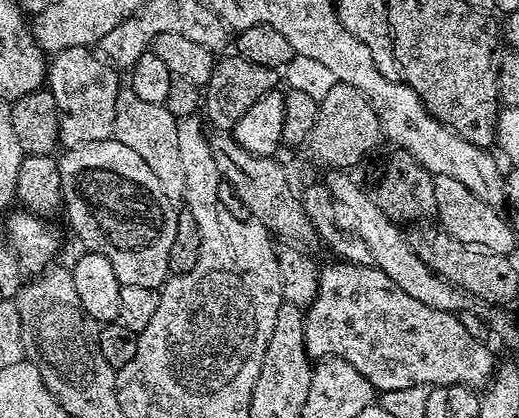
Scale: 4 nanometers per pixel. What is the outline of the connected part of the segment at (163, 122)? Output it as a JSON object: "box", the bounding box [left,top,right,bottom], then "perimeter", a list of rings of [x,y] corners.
{"box":[114,91,184,194],"perimeter":[[[121,91],[116,103],[114,138],[130,146],[130,150],[134,150],[144,159],[146,166],[154,170],[165,192],[169,194],[180,194],[184,190],[182,158],[178,154],[178,142],[176,141],[176,122],[177,117],[172,116],[170,110],[164,105],[142,102],[142,98],[138,98],[132,91]]]}

